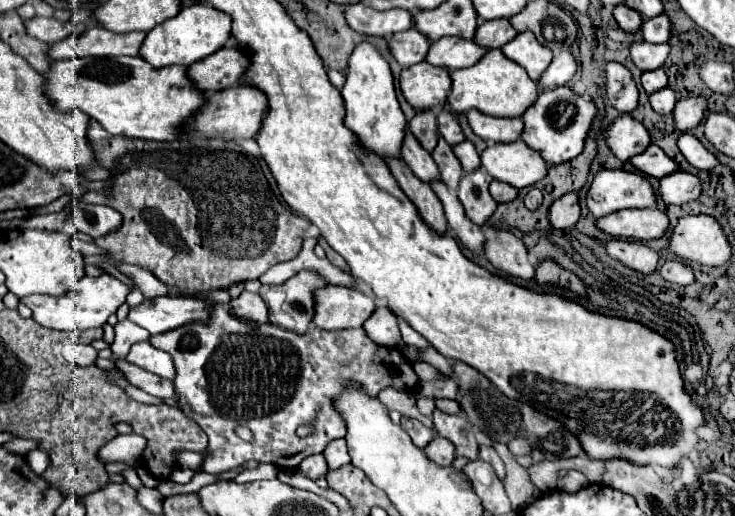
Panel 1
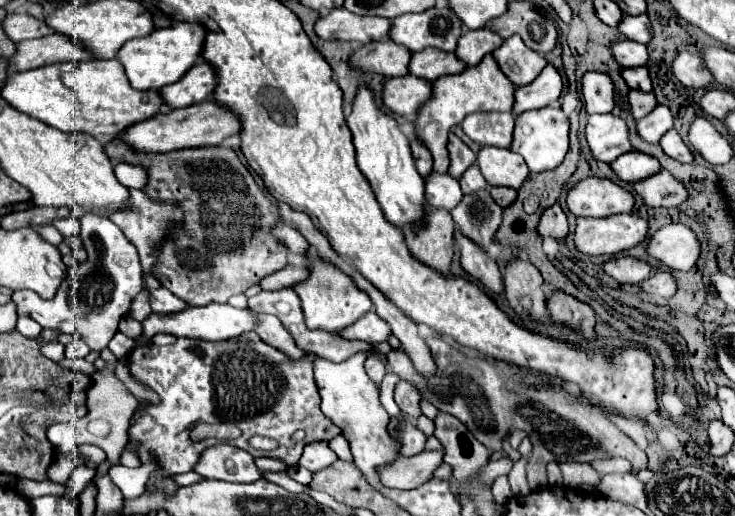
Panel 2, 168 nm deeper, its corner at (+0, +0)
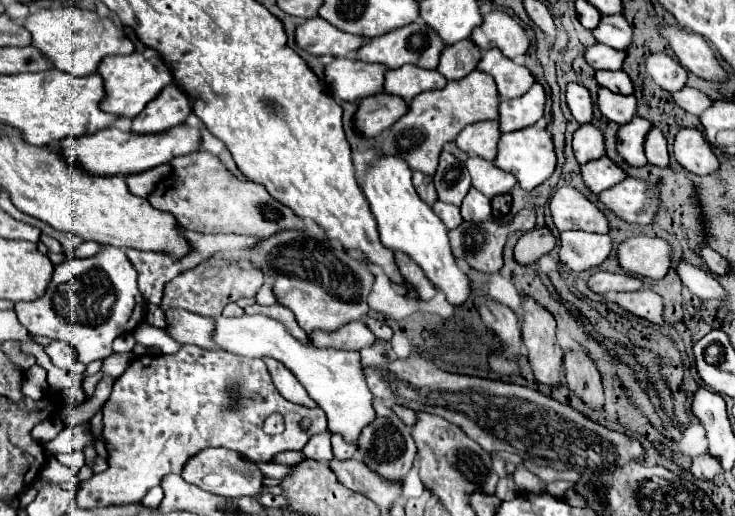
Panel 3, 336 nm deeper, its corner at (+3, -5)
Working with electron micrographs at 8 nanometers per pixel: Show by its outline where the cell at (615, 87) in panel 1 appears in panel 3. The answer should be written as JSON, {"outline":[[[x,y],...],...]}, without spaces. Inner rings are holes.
{"outline":[[[570,82],[568,90],[566,90],[566,100],[568,100],[568,106],[572,110],[572,116],[580,124],[592,122],[592,118],[594,118],[594,104],[592,104],[590,90],[584,84]]]}

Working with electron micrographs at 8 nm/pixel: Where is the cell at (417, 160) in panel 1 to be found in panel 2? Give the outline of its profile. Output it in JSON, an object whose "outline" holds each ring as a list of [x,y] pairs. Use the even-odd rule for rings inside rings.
{"outline":[[[431,173],[431,177],[427,177],[425,181],[425,197],[431,207],[453,211],[459,205],[463,193],[459,181],[453,179],[451,175]]]}

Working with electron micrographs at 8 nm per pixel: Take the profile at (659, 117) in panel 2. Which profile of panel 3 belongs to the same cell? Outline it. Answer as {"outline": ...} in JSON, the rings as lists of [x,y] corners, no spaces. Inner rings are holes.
{"outline":[[[632,118],[628,124],[620,126],[618,152],[628,164],[644,166],[648,162],[644,154],[644,142],[646,142],[646,134],[650,132],[650,128],[652,124],[646,118]]]}

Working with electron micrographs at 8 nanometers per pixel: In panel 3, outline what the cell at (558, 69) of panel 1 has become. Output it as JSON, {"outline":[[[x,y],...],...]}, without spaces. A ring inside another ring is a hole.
{"outline":[[[536,82],[524,96],[500,102],[500,118],[502,132],[512,132],[536,124],[544,116],[546,108],[546,92],[540,82]]]}

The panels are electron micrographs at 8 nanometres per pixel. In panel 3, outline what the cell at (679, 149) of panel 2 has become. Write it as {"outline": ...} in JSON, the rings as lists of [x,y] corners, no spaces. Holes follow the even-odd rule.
{"outline":[[[652,128],[646,136],[646,158],[654,166],[670,166],[670,154],[666,148],[666,138],[660,128]]]}

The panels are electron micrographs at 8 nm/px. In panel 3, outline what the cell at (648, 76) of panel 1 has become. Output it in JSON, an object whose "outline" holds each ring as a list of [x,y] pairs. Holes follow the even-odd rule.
{"outline":[[[598,70],[596,72],[596,80],[600,86],[606,86],[612,92],[620,92],[620,94],[634,94],[634,84],[630,80],[630,76],[624,70],[618,72],[606,72],[606,70]]]}

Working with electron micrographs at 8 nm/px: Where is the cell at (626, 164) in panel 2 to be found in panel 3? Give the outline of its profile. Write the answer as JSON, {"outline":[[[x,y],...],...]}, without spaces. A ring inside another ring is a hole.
{"outline":[[[600,158],[598,162],[588,162],[586,166],[582,166],[582,176],[586,186],[592,192],[600,194],[602,190],[622,182],[626,178],[626,172],[610,158]]]}

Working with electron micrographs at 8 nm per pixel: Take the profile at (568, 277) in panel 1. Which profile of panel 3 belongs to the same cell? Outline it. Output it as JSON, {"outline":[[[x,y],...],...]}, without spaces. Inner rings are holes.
{"outline":[[[566,350],[564,354],[566,382],[584,402],[598,408],[604,404],[604,390],[594,360],[584,350]]]}

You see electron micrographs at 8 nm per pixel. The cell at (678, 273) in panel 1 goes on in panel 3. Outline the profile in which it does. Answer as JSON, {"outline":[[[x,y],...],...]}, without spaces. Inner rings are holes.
{"outline":[[[652,290],[622,292],[622,294],[616,294],[616,302],[624,310],[628,310],[648,322],[654,322],[658,326],[664,324],[664,300],[660,294],[656,294]]]}

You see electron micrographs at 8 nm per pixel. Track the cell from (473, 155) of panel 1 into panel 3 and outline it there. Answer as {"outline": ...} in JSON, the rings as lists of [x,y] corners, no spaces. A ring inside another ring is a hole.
{"outline":[[[472,188],[466,198],[462,200],[462,218],[472,220],[472,222],[482,222],[490,218],[490,198],[486,198],[480,190]]]}

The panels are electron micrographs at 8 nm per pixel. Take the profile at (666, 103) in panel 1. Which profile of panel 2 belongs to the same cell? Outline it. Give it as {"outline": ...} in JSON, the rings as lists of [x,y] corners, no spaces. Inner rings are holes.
{"outline":[[[631,89],[627,97],[629,97],[629,105],[631,105],[631,115],[635,119],[645,117],[647,113],[651,113],[657,107],[657,99],[653,93],[641,93],[641,91]]]}

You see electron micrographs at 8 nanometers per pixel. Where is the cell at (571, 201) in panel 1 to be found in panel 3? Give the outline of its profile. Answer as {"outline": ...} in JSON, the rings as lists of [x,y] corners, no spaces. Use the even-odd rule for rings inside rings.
{"outline":[[[546,226],[534,228],[520,236],[514,248],[514,258],[520,264],[534,264],[542,254],[552,252],[554,246],[556,246],[556,236]]]}

